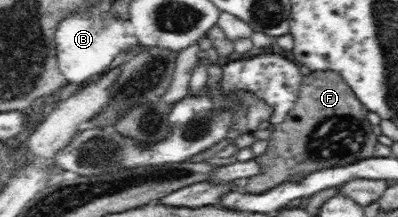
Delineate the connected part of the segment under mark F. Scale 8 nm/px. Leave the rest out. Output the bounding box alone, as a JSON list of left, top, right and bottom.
[241,71,378,193]

